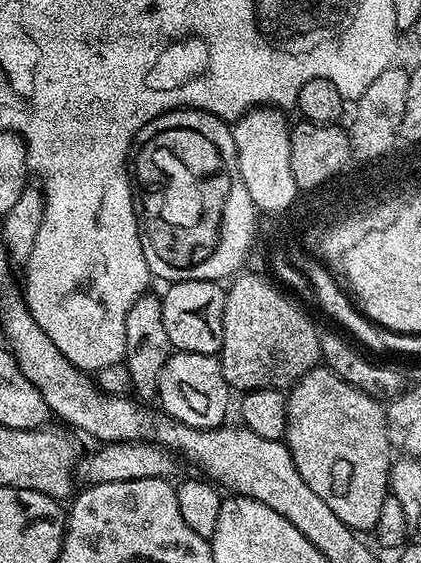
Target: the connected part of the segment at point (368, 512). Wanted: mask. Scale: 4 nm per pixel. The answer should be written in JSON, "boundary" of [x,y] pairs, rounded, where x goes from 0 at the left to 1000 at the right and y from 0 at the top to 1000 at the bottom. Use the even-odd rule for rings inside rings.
{"boundary":[[[772,648],[713,670],[679,703],[679,796],[732,854],[732,869],[838,943],[886,945],[926,869],[931,796],[917,760],[917,723],[846,691]]]}

